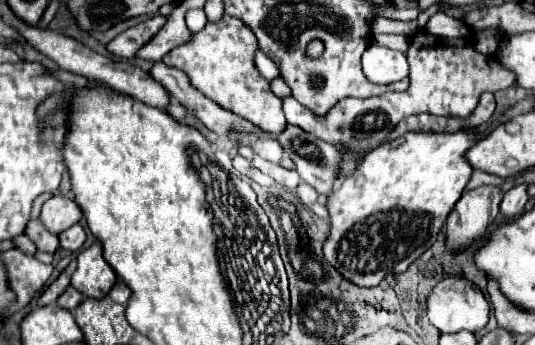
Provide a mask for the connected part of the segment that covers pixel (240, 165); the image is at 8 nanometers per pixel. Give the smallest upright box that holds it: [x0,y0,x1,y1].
[233,155,273,185]

